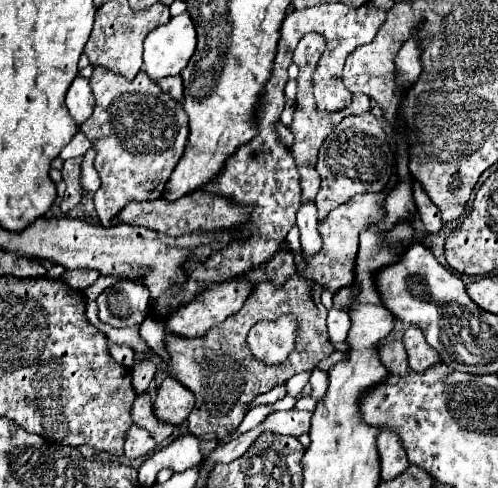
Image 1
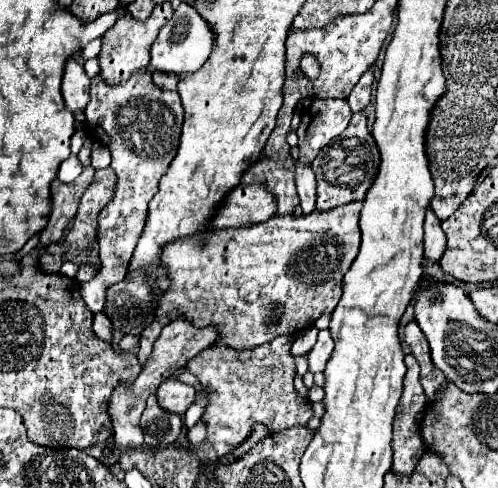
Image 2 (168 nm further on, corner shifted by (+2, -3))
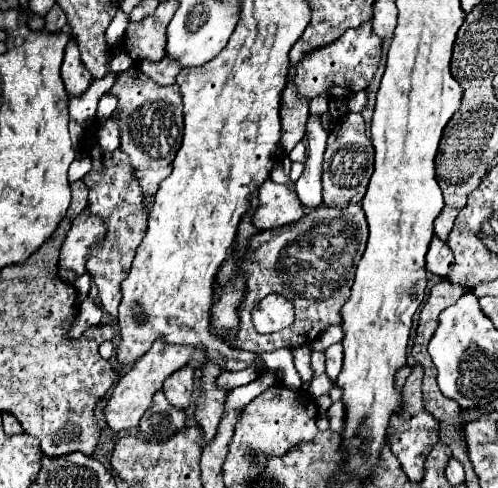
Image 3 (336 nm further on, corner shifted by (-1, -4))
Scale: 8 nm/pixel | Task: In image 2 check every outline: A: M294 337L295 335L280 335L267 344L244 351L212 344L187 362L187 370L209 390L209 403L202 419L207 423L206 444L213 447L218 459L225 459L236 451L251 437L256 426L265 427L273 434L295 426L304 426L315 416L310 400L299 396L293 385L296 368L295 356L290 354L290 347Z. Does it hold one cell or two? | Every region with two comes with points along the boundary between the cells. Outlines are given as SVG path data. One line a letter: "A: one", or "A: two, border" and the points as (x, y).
A: one

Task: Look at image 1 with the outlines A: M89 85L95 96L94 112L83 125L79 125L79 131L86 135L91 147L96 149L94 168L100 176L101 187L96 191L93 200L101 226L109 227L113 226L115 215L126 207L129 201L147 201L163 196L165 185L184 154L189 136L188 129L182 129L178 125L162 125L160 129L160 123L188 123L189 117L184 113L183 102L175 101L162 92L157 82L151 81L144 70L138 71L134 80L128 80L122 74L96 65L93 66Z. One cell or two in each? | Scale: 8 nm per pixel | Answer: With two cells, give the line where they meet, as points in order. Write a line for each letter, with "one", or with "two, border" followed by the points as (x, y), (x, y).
A: one

